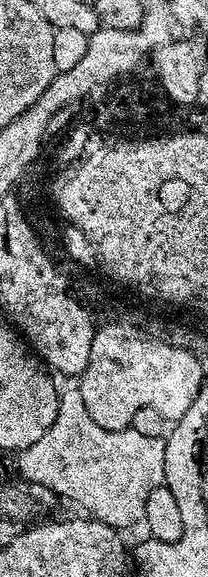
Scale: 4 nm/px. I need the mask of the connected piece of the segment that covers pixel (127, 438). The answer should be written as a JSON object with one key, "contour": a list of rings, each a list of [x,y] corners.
{"contour":[[[78,389],[64,390],[59,397],[59,408],[53,425],[41,437],[41,441],[33,441],[29,449],[18,452],[18,473],[24,480],[45,485],[53,491],[56,497],[63,495],[72,499],[79,507],[84,507],[86,514],[92,519],[100,519],[105,525],[116,529],[131,527],[142,520],[145,513],[145,500],[153,489],[164,486],[165,483],[165,449],[166,442],[157,437],[144,437],[142,433],[133,430],[110,431],[101,429],[93,417],[89,417],[89,409],[85,409],[85,401],[81,401]]]}

